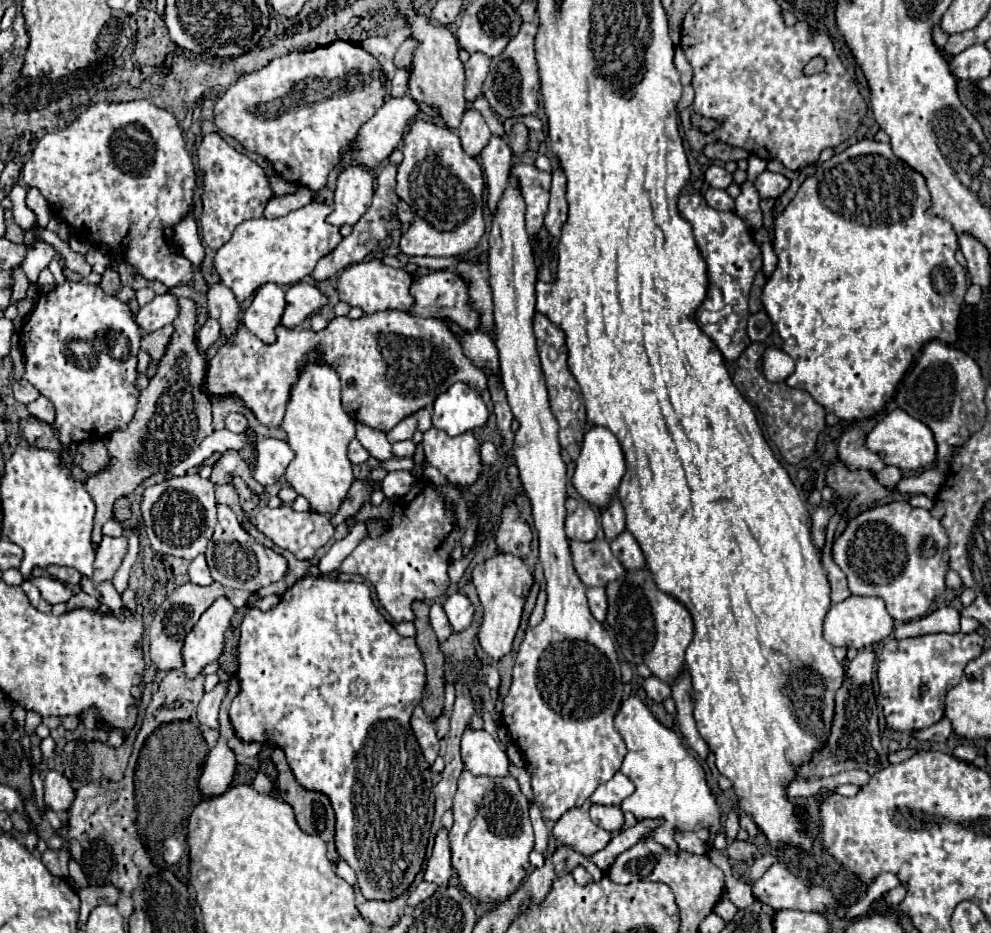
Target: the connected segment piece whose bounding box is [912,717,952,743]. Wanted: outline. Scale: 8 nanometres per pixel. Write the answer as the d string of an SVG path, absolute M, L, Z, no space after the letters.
M942 717L938 723L926 727L926 729L918 729L914 731L912 735L918 739L918 741L932 741L932 743L940 743L940 741L946 741L946 737L952 733L952 725L946 717Z

